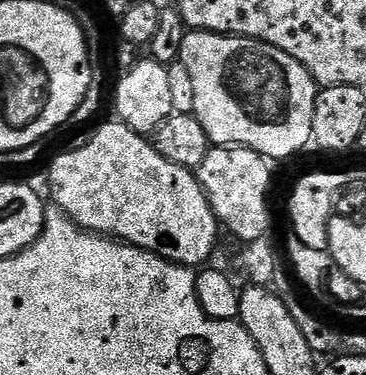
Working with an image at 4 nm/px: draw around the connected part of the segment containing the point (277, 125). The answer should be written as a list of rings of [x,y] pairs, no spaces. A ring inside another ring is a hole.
[[[189,30],[182,41],[178,62],[186,65],[186,70],[194,81],[192,114],[196,116],[202,129],[206,129],[209,144],[249,147],[269,161],[288,159],[291,155],[298,154],[304,146],[309,146],[318,84],[312,80],[311,73],[305,67],[298,65],[294,57],[282,53],[282,49],[271,47],[257,39]]]

